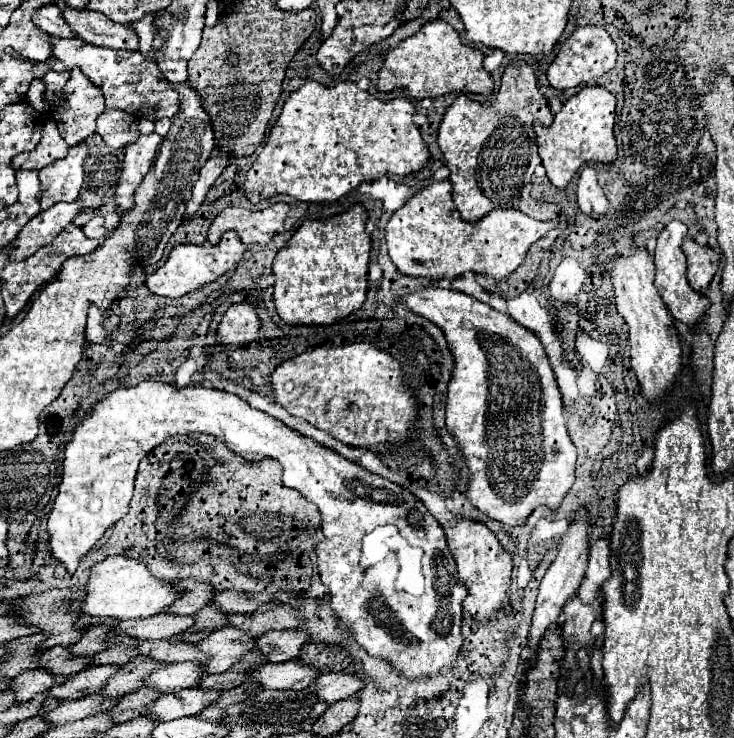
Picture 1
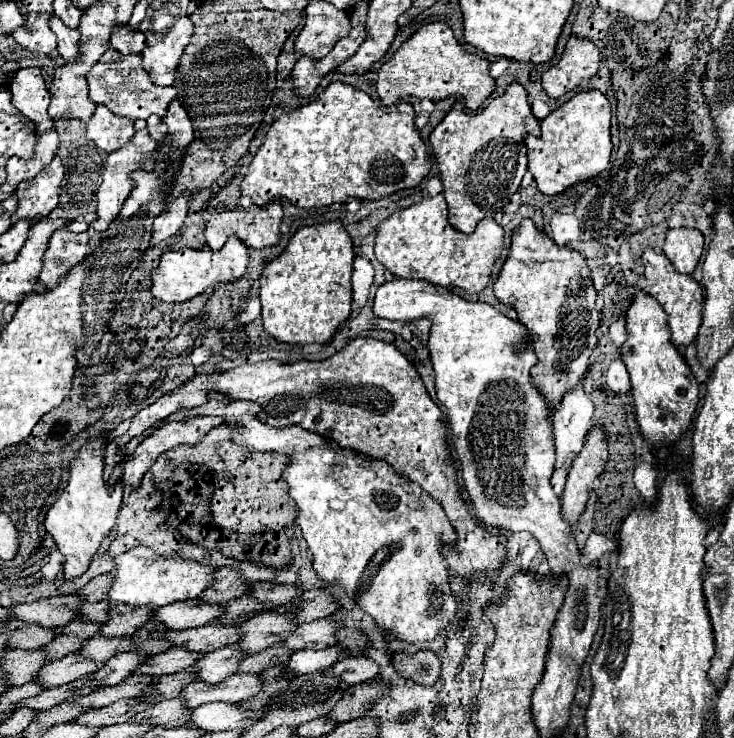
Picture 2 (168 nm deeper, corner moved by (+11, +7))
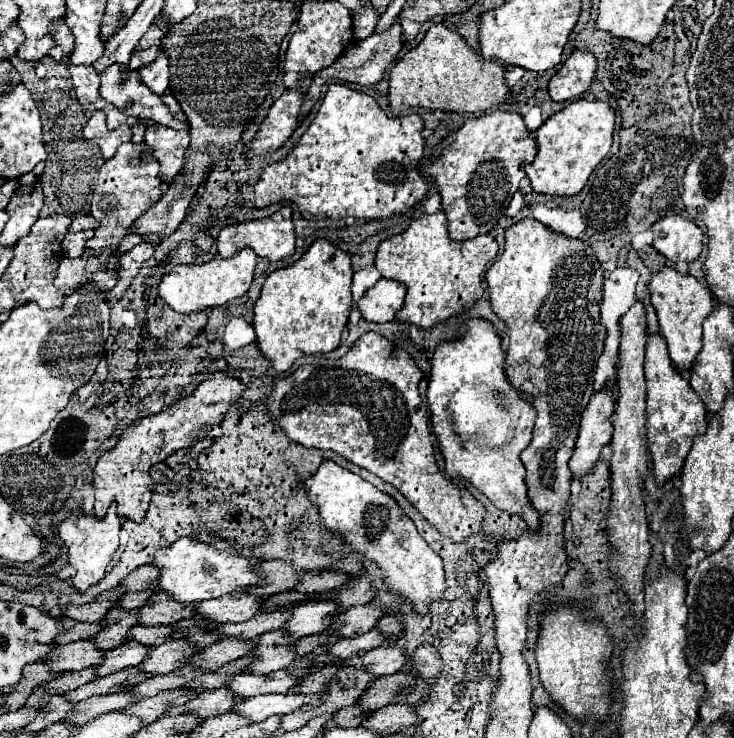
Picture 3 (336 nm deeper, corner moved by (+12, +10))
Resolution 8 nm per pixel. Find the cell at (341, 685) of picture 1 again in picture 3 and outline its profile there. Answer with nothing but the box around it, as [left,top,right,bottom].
[362,647,408,677]

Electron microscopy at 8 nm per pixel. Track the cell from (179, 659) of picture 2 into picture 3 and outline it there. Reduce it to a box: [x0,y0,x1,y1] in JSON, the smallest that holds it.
[188,637,254,671]

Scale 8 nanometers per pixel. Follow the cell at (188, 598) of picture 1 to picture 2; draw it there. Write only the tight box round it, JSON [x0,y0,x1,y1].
[199,568,249,604]

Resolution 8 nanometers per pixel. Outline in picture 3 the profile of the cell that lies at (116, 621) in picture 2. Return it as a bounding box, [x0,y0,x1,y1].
[138,595,198,625]

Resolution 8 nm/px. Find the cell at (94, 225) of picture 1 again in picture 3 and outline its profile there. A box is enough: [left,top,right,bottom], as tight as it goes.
[70,215,98,233]

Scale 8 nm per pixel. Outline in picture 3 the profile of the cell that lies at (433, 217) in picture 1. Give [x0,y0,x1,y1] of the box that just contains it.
[376,211,498,329]

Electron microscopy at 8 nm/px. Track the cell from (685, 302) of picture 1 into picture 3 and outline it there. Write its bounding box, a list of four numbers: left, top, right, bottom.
[650,267,714,371]

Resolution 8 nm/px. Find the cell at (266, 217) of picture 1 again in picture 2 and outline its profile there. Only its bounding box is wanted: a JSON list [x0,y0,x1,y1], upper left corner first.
[205,202,283,250]

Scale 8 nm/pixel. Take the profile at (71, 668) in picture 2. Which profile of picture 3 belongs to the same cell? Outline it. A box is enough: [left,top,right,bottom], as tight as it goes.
[98,639,150,677]

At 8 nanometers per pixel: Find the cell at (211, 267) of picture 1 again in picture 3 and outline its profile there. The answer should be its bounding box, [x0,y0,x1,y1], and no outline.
[160,249,258,315]

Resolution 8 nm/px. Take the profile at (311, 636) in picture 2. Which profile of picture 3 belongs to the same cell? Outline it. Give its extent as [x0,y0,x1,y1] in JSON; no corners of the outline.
[330,601,384,637]

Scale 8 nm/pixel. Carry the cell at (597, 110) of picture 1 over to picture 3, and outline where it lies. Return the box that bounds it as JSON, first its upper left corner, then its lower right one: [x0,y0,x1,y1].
[526,99,614,197]

